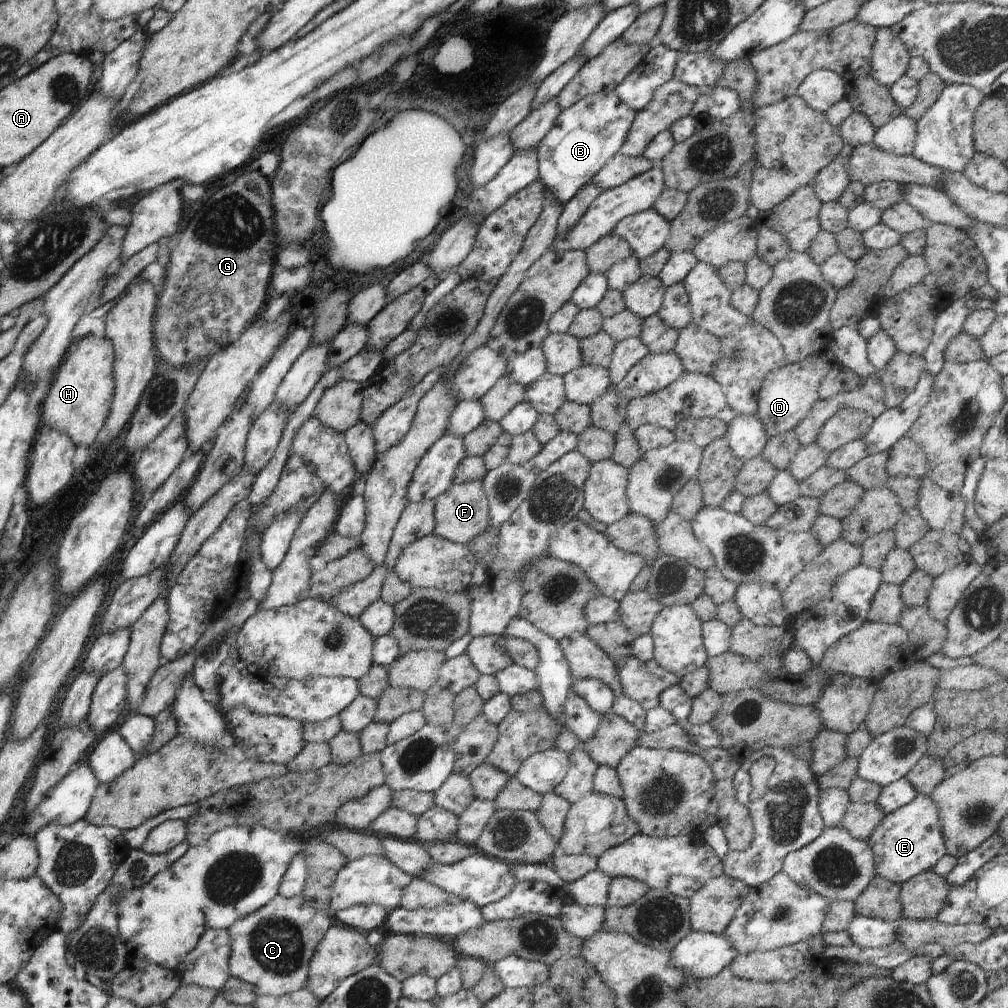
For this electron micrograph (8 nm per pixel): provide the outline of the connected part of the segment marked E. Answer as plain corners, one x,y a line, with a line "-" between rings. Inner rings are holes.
917,793
916,798
898,810
885,814
867,843
875,858
875,874
899,885
917,874
932,871
934,865
947,854
939,810
936,803
922,793

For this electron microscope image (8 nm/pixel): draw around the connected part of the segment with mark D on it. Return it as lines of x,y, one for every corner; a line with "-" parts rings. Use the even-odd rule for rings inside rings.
824,345
802,360
766,374
757,394
758,406
755,416
764,425
768,436
775,437
777,434
792,431
803,418
808,416
812,405
819,399
820,381
836,366
839,367
836,355
828,345

